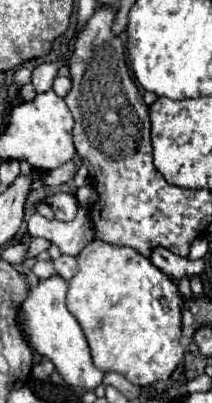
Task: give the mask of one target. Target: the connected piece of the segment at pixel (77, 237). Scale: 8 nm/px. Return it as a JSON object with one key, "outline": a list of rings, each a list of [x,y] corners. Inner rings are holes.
{"outline":[[[77,211],[77,217],[69,223],[57,219],[45,219],[43,215],[35,213],[29,221],[29,235],[49,239],[53,245],[61,249],[63,255],[77,255],[87,243],[95,239],[95,229],[85,211]]]}

